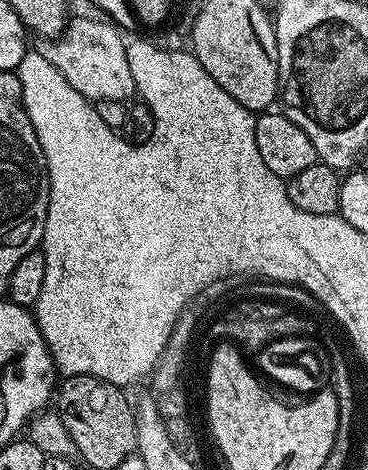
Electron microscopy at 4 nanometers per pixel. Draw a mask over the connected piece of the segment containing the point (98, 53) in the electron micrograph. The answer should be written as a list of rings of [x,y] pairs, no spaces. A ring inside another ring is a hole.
[[[76,18],[67,23],[63,32],[47,41],[42,53],[64,80],[76,92],[90,101],[116,100],[129,101],[136,92],[132,68],[129,67],[126,42],[121,31],[109,21],[99,18]]]

